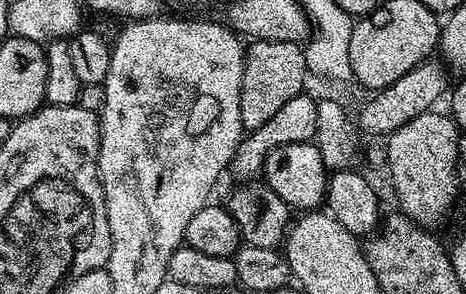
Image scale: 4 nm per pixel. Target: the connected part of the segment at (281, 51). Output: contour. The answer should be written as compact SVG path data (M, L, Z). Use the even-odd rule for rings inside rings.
M251 40L246 50L242 90L240 91L240 119L243 130L259 129L298 93L308 76L306 51L296 41Z

